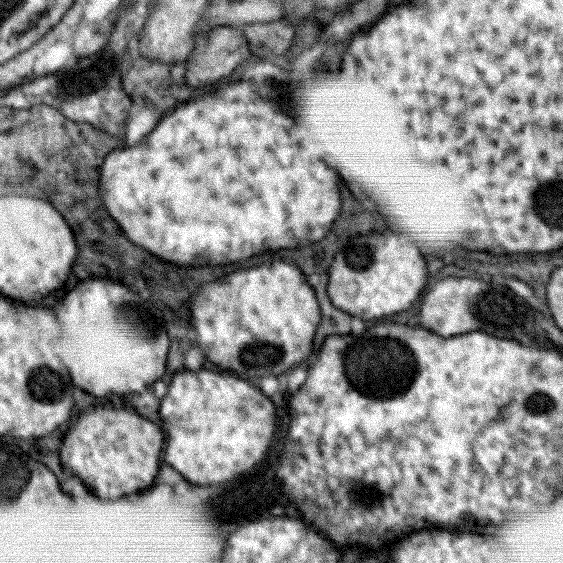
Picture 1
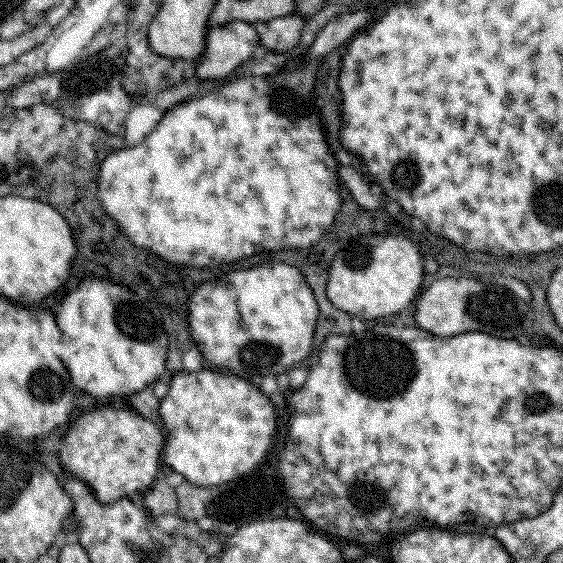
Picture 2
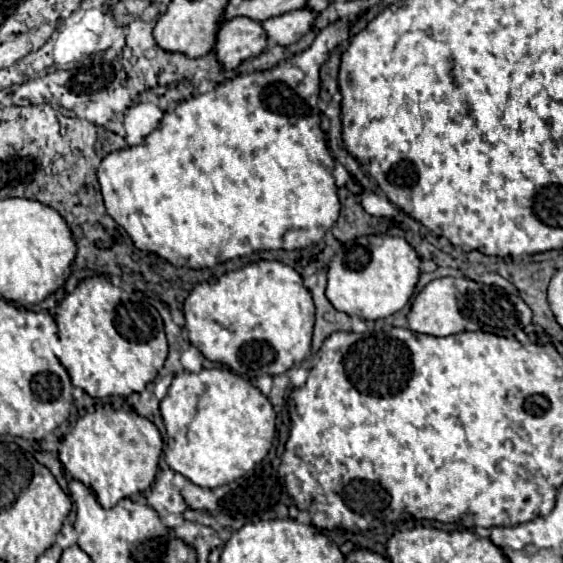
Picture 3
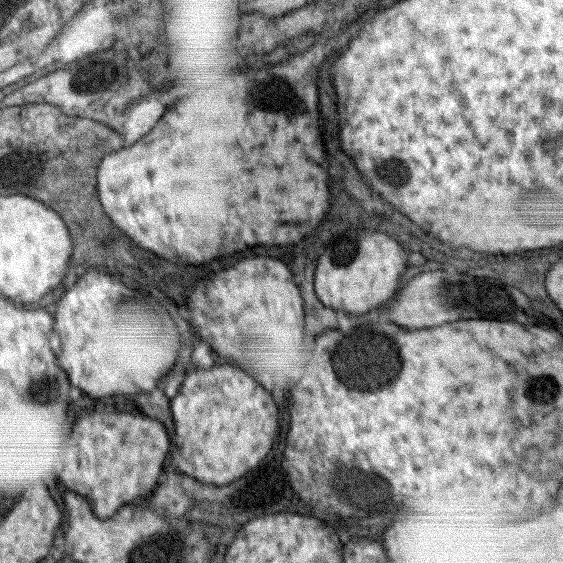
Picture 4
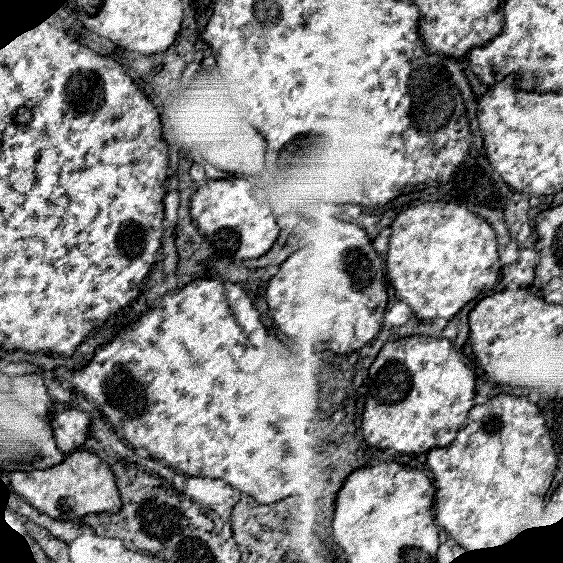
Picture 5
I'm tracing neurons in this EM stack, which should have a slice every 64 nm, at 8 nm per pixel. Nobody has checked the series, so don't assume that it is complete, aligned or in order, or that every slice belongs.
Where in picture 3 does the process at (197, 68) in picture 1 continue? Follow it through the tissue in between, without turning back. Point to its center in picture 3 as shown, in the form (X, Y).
(238, 40)

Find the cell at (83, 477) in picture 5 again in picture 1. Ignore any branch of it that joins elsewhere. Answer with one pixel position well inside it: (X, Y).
(169, 35)

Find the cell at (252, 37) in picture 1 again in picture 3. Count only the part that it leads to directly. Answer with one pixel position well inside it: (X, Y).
(288, 30)

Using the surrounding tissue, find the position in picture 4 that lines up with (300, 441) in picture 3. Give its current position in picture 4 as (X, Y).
(299, 436)

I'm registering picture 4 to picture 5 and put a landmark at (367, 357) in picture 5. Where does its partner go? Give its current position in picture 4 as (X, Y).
(174, 311)

